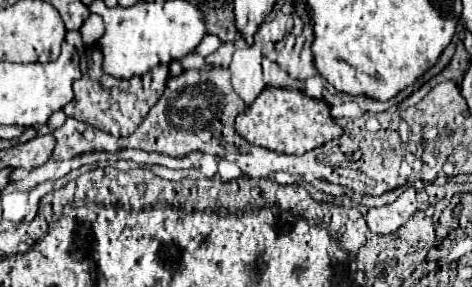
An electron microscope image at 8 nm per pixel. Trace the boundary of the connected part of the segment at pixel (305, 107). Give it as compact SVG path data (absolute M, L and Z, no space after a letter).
M264 88L260 96L236 116L234 128L246 142L280 154L304 154L342 134L342 128L330 116L330 108L324 100L308 98L304 92L288 88Z

